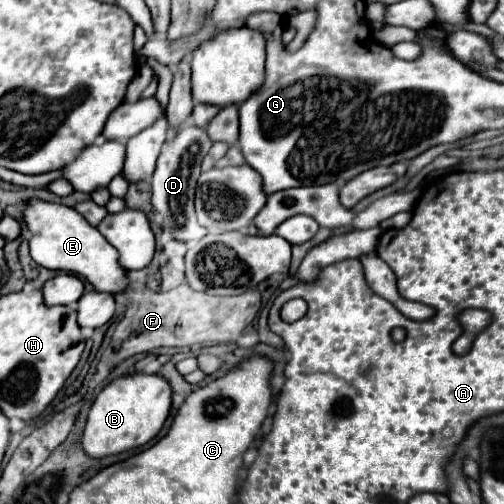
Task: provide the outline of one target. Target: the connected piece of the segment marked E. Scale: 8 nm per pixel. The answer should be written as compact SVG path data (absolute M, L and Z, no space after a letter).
M31 200L25 206L25 224L31 232L31 258L47 266L49 270L71 272L89 284L93 284L95 292L119 294L129 286L129 278L125 268L119 264L119 254L101 238L101 232L93 228L77 210L67 208L63 204L51 204L43 200Z

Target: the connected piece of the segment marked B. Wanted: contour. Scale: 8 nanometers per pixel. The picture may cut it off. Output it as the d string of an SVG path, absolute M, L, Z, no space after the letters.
M129 374L113 380L95 398L83 432L83 450L89 458L105 458L139 448L163 428L171 408L171 386L155 374Z

